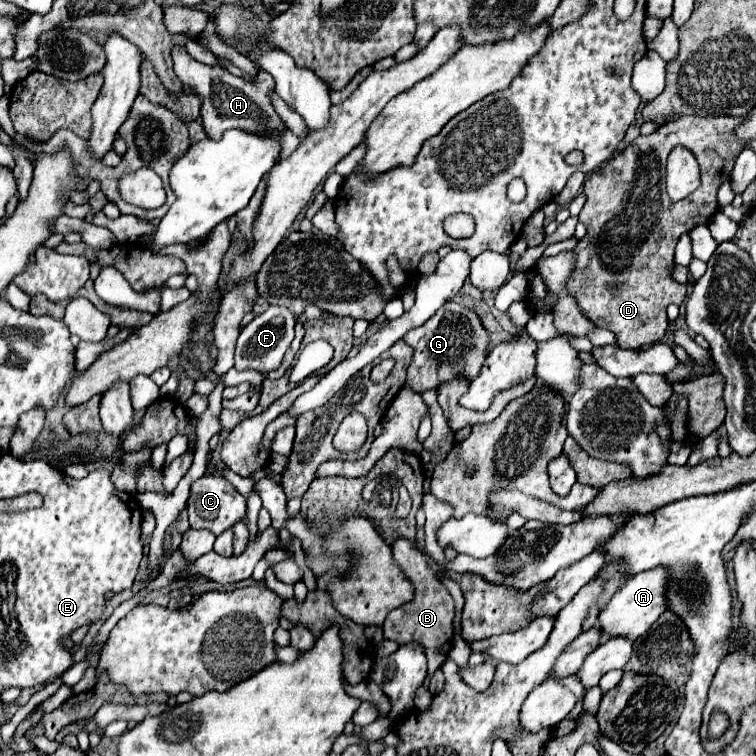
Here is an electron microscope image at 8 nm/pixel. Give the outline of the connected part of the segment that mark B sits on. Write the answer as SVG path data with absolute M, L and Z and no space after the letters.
M398 537L392 545L394 561L400 563L404 573L408 573L408 579L416 587L416 597L408 605L402 605L400 609L394 609L388 613L384 621L384 637L392 639L400 645L420 641L426 647L426 657L428 657L428 675L432 677L434 671L446 661L448 651L452 647L452 621L454 621L454 599L450 597L448 589L440 583L436 571L424 561L420 551L412 547L408 539Z

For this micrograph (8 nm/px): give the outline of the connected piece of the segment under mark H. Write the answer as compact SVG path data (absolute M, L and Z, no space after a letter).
M174 47L172 59L178 79L190 85L202 97L202 127L210 139L220 139L226 129L234 127L252 133L268 133L282 123L270 103L270 89L274 89L274 81L268 77L268 73L258 73L256 85L252 85L240 77L230 75L222 67L208 67L194 61L184 47Z

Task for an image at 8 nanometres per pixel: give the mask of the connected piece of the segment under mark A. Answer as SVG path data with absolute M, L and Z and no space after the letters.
M650 569L628 579L628 583L612 595L612 601L600 611L596 627L608 637L626 637L630 641L638 639L650 629L650 625L664 613L664 585L668 583L668 573L664 569Z

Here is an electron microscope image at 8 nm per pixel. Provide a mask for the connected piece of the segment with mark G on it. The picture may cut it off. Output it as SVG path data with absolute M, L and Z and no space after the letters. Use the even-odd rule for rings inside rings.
M454 301L444 305L444 309L438 309L424 325L408 331L404 335L404 341L414 347L414 359L408 367L406 385L416 393L422 393L426 389L438 389L438 385L450 381L450 375L456 369L462 371L462 375L468 379L476 377L476 373L480 373L484 357L488 355L488 331L482 327L478 315ZM458 325L462 325L462 331L458 331Z

